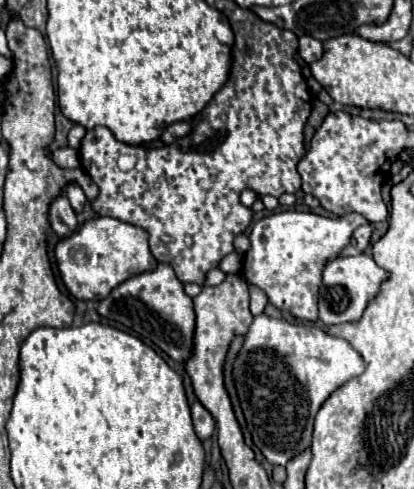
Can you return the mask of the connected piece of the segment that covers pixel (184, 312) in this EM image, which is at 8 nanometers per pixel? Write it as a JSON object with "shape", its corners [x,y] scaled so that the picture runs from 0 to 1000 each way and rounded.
{"shape":[[[382,540],[382,548],[367,556],[309,569],[237,622],[237,642],[324,675],[338,691],[362,695],[425,740],[444,740],[464,720],[464,609],[444,601],[440,577],[430,577],[420,552],[406,540]]]}

